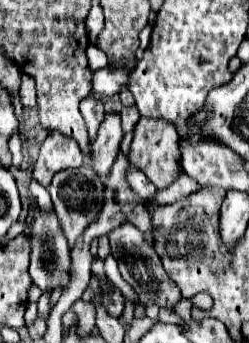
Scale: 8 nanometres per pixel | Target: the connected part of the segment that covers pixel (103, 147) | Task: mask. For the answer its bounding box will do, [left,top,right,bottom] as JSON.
[89,113,123,177]

